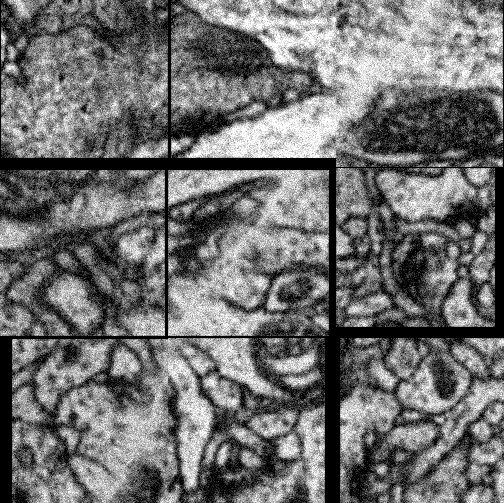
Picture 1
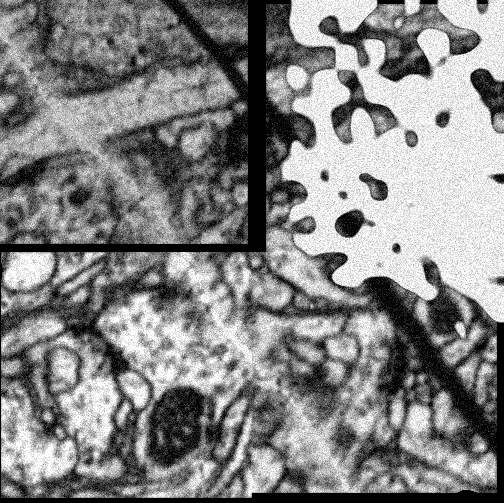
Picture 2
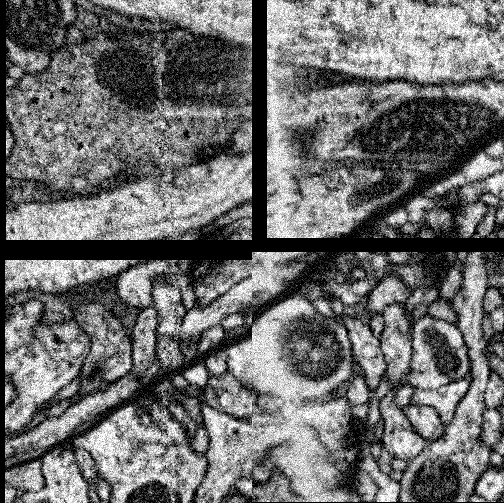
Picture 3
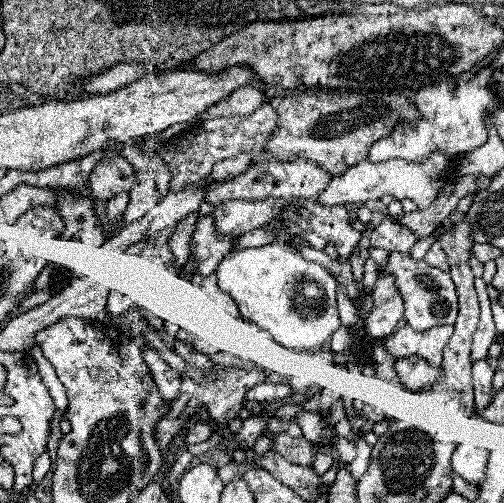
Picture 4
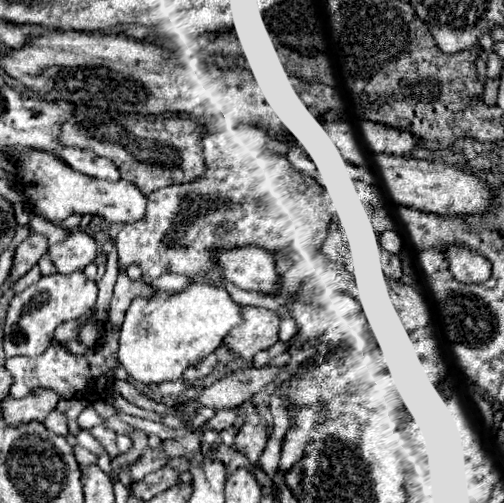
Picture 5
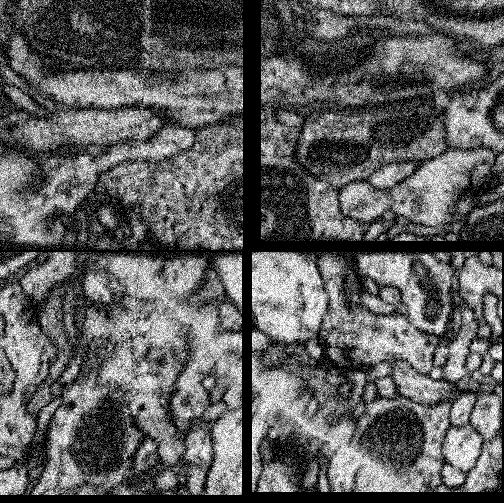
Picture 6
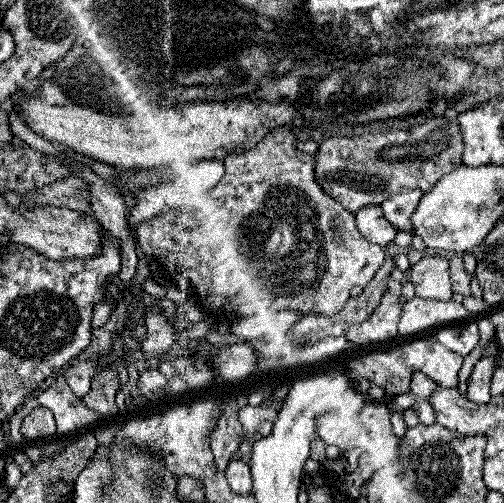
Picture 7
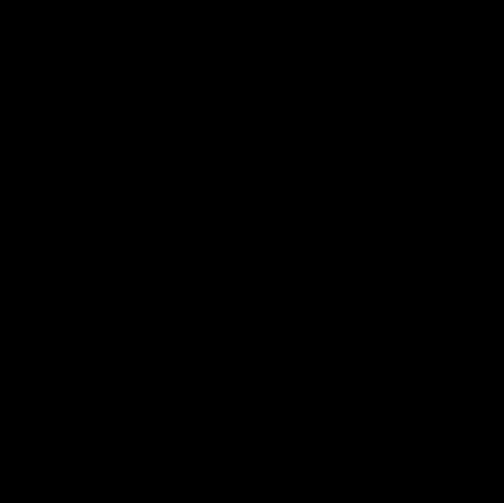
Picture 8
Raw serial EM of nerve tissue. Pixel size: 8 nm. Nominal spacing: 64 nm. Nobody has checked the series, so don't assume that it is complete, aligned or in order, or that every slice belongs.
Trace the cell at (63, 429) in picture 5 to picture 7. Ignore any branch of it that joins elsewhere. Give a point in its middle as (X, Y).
(427, 414)

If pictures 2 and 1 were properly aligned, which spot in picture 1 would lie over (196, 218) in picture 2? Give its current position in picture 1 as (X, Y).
(140, 329)

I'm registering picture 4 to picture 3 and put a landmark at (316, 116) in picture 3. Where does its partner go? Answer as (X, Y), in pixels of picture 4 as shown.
(296, 43)

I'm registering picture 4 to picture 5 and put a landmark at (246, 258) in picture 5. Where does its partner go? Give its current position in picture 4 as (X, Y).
(228, 217)

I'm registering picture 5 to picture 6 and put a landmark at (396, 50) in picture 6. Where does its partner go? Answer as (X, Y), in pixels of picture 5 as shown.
(109, 53)

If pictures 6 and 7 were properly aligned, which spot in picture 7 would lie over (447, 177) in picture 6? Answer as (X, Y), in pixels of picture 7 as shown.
(462, 197)

